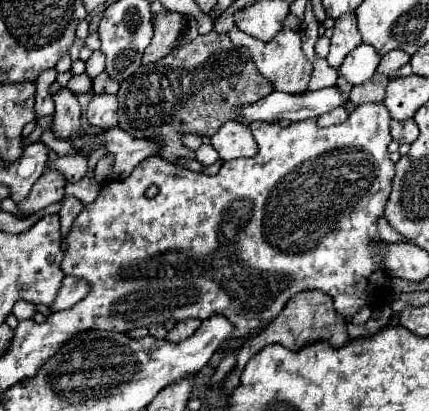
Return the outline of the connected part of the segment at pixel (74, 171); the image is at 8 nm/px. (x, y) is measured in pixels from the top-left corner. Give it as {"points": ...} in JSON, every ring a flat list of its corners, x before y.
{"points":[[77,153,77,155,63,155,53,161,49,161,49,167,61,171,69,183,77,183,85,173,87,173,87,157]]}

